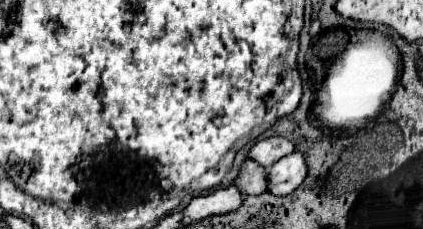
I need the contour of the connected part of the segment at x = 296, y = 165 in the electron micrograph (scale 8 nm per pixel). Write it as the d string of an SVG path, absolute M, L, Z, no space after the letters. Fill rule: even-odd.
M291 152L289 156L283 156L279 162L269 166L265 180L267 180L267 192L273 196L287 196L291 194L307 176L305 158L301 152Z

